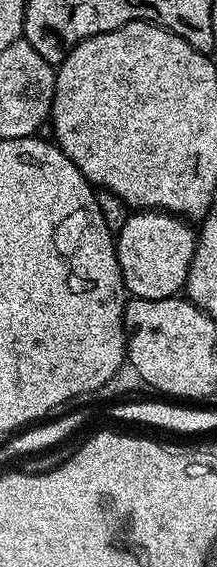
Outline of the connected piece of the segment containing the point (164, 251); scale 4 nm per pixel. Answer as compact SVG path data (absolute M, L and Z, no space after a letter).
M136 211L125 219L114 240L124 287L132 297L166 299L183 290L198 236L197 230L188 225L185 218L163 211Z

